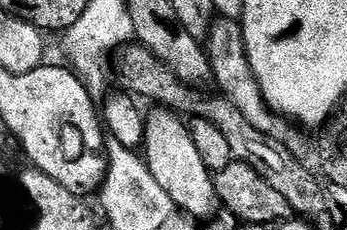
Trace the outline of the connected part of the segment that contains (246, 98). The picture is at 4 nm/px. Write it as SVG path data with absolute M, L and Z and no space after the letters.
M216 17L212 22L210 32L205 39L205 49L211 61L211 72L216 89L226 94L227 98L233 100L235 104L245 113L245 118L253 128L265 132L275 141L282 142L290 152L296 156L304 155L305 140L299 134L296 127L292 126L285 118L268 109L267 103L260 92L259 82L252 74L251 65L248 62L247 52L243 46L242 23L234 18Z

